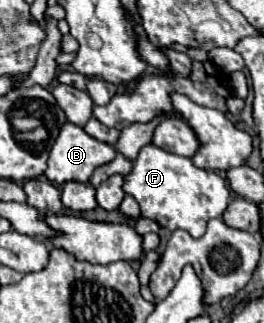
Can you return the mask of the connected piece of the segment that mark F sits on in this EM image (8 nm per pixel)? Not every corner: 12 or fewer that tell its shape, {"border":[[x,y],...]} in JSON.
{"border":[[145,145],[123,191],[201,237],[231,199],[219,173]]}

